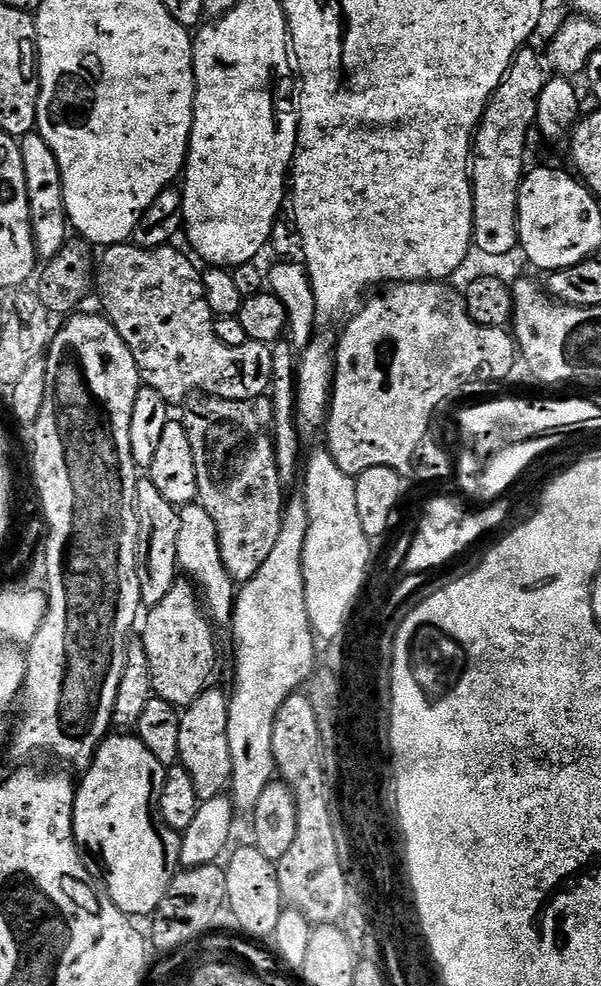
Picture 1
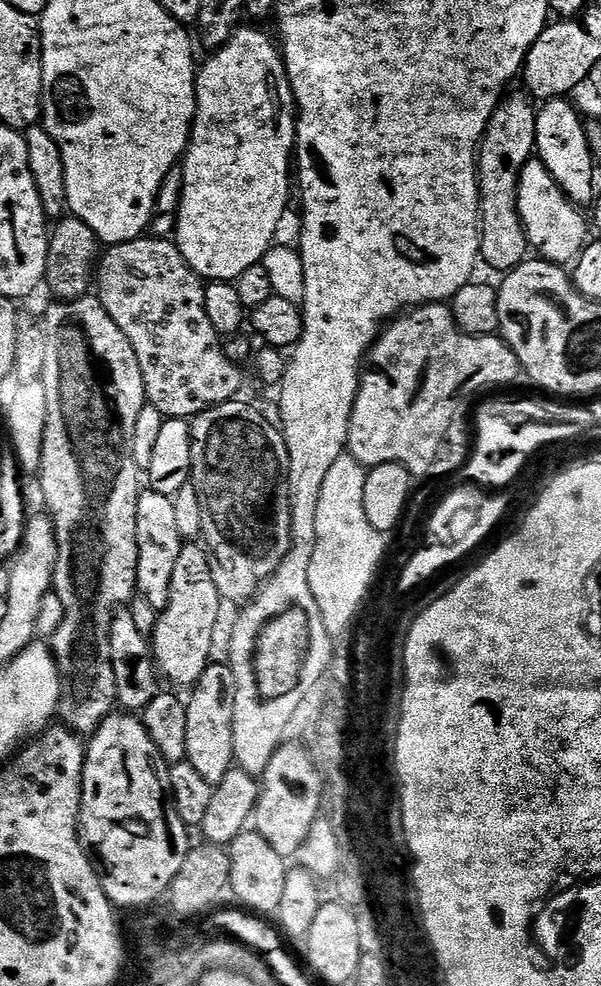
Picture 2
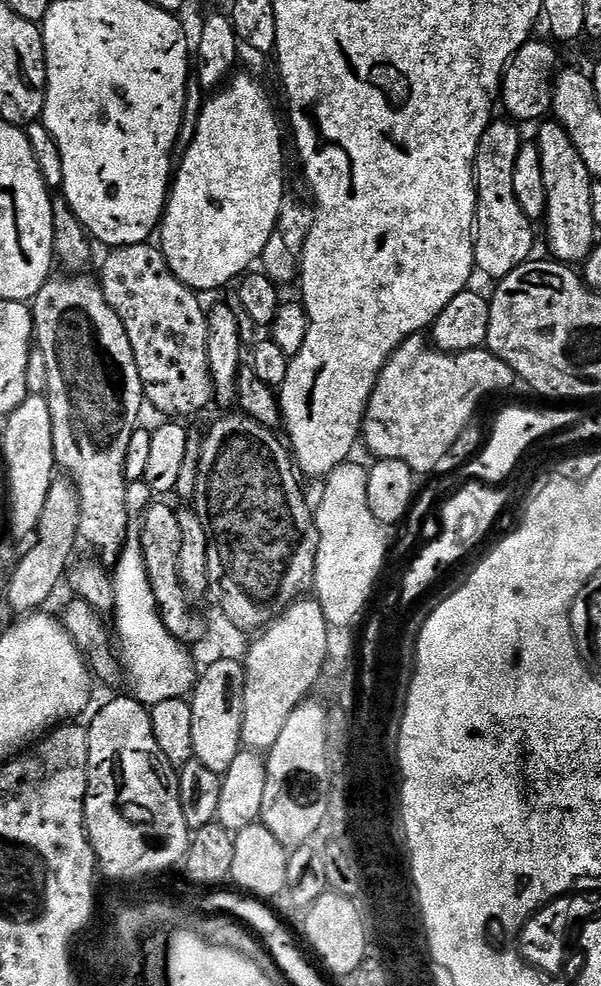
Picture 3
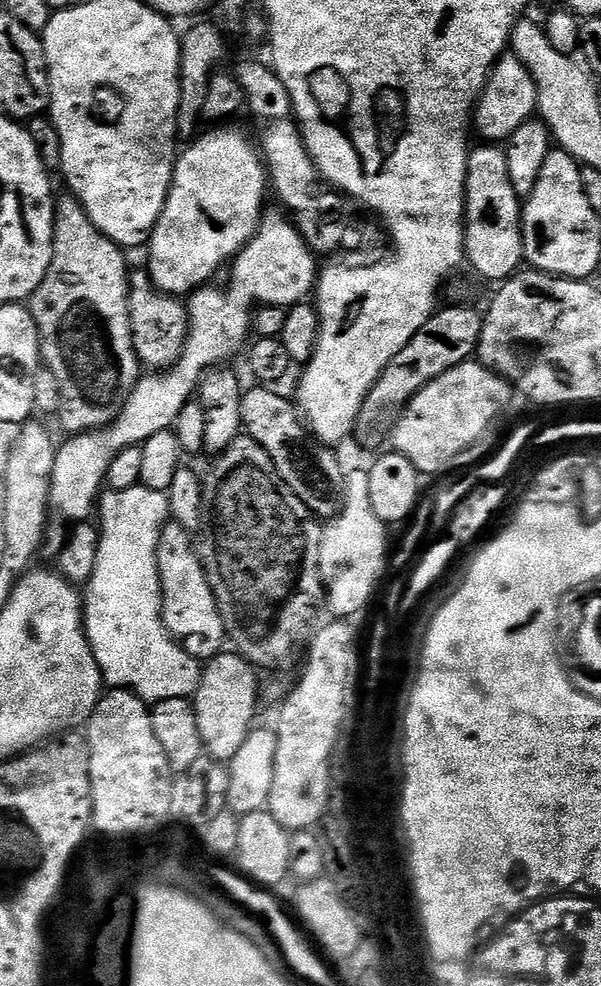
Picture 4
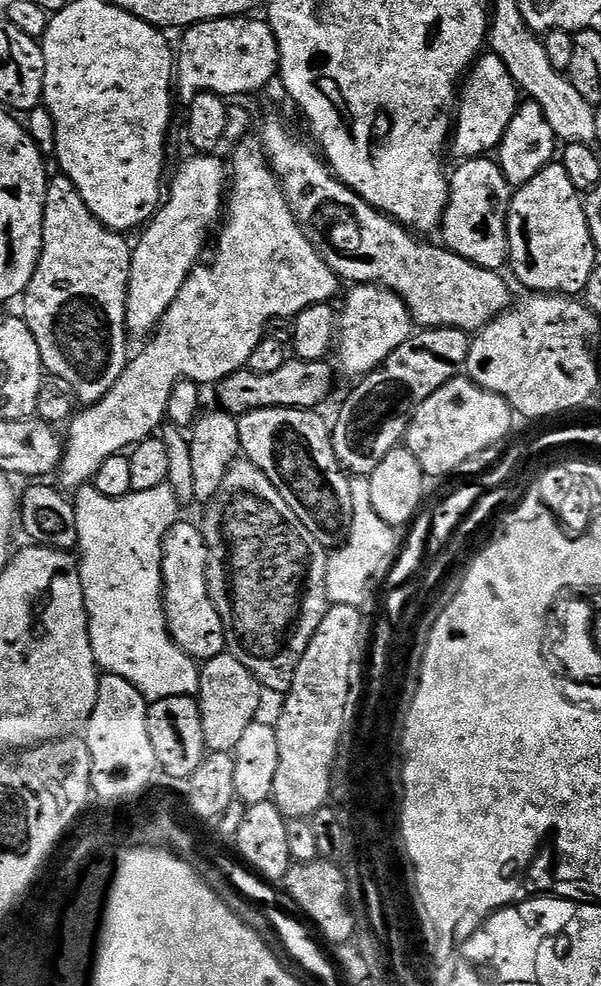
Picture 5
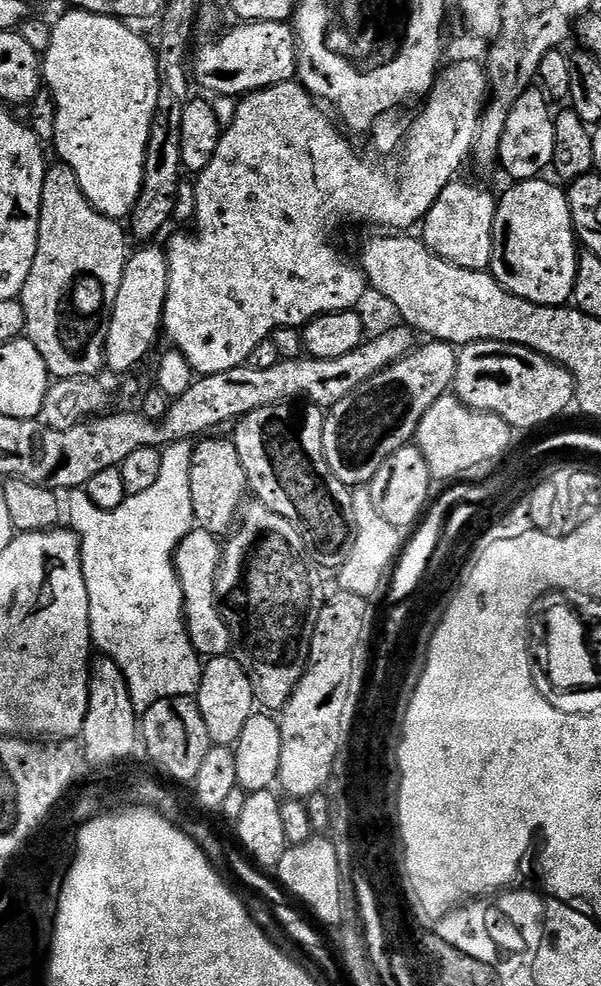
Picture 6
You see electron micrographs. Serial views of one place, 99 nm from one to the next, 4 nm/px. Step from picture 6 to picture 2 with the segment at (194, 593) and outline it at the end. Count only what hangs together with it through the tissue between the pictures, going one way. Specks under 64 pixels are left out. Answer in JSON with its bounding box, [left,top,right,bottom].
[136,490,185,610]

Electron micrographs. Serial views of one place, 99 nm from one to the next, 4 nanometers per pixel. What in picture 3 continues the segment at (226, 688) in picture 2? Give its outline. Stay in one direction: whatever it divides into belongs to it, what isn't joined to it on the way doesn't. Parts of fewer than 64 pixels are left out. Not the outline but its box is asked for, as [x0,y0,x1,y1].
[190,661,245,774]

